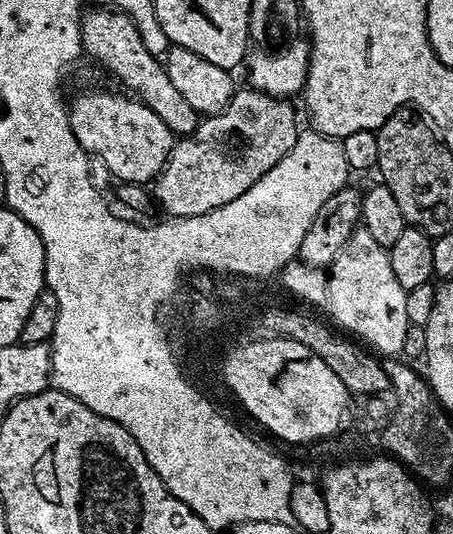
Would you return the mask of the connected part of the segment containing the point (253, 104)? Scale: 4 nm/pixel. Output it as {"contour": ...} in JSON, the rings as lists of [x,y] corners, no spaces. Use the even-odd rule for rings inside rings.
{"contour":[[[237,89],[221,114],[207,115],[197,124],[193,134],[183,135],[173,145],[163,170],[154,179],[154,198],[158,206],[165,210],[163,213],[174,218],[205,214],[222,204],[230,204],[230,200],[242,196],[250,184],[266,176],[266,172],[270,172],[270,168],[274,168],[274,164],[278,164],[278,160],[282,160],[282,156],[286,156],[286,152],[290,152],[296,143],[298,127],[292,104],[283,98],[272,98],[261,90]]]}

